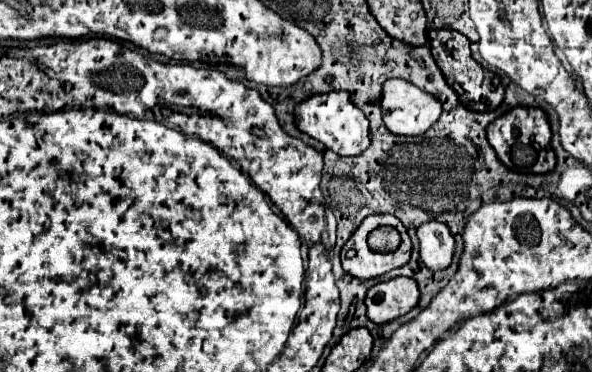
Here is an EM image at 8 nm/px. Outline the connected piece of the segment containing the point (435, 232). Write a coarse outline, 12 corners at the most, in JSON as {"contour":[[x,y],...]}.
{"contour":[[437,220],[417,228],[421,260],[429,270],[451,264],[455,240]]}

